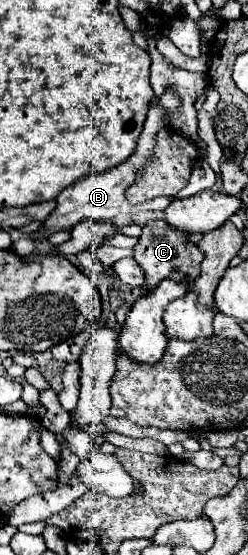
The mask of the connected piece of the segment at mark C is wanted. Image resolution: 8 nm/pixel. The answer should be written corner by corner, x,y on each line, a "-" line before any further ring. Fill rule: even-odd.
151,220
143,226
143,234
133,246
133,252
135,252
137,264
147,274
147,290
153,290
163,278
193,282
199,276
199,264
203,260
203,252
199,252
199,248
193,242
189,242
187,236
189,234
171,228
163,220

